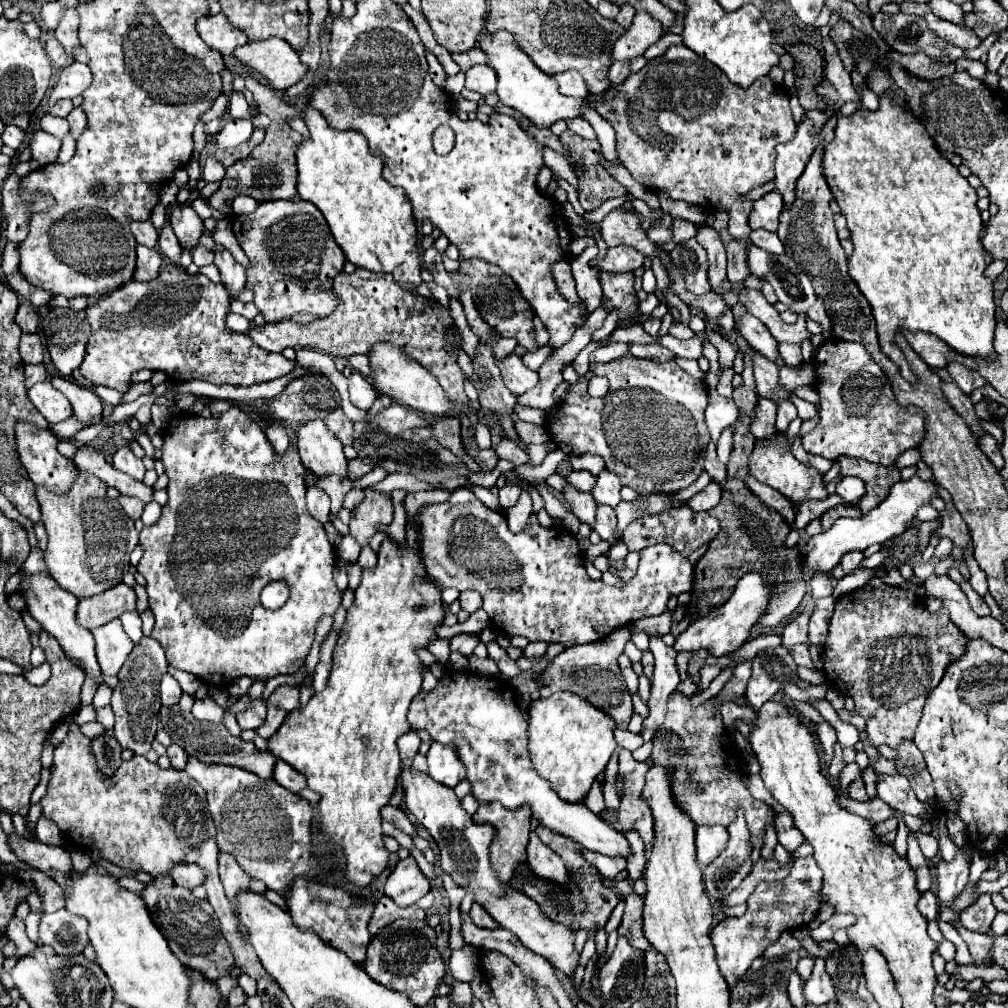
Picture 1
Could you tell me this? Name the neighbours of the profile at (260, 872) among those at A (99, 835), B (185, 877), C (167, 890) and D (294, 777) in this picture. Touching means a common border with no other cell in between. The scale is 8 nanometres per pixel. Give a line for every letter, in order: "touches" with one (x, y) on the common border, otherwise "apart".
A: touches (207, 806)
B: apart
C: apart
D: touches (283, 786)

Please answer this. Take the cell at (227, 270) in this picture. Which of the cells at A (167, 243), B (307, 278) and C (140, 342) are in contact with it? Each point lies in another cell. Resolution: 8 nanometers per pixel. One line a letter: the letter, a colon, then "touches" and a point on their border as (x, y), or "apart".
A: apart
B: touches (246, 278)
C: touches (226, 290)

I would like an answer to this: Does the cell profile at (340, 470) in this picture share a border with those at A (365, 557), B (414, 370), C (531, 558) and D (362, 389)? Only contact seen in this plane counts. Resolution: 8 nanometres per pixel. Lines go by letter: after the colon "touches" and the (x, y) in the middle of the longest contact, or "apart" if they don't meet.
A: apart
B: apart
C: apart
D: apart

